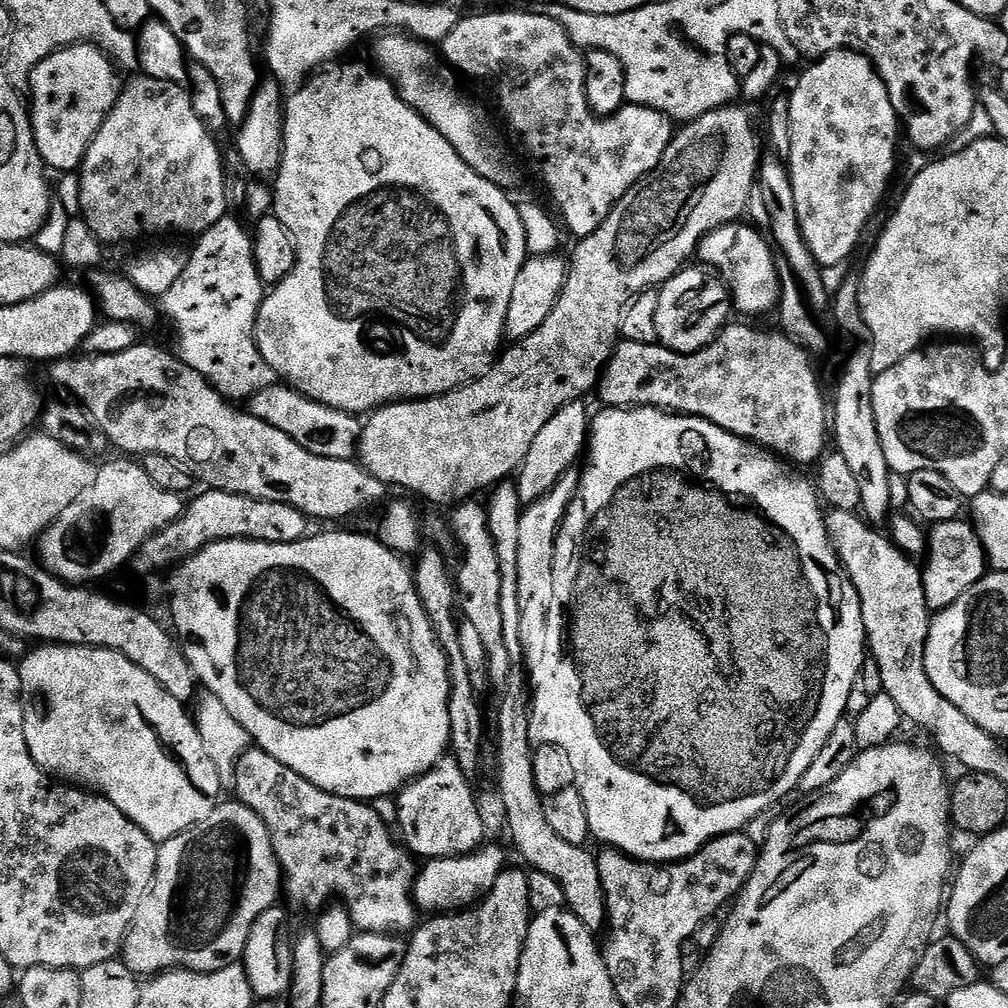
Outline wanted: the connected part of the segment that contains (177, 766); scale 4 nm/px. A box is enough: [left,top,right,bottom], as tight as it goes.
[18,643,222,842]

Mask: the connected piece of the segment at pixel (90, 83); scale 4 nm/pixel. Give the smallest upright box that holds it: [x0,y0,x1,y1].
[30,44,122,173]

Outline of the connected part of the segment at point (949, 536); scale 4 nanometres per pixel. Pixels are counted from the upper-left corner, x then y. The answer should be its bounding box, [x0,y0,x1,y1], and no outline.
[922,518,989,613]

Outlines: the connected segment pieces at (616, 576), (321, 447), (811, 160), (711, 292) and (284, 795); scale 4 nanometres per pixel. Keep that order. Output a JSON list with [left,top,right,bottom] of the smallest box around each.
[[530,407,866,864],[246,382,362,460],[786,52,898,268],[656,267,730,346],[235,746,418,934]]

